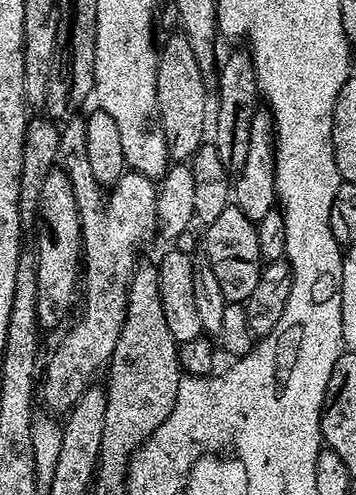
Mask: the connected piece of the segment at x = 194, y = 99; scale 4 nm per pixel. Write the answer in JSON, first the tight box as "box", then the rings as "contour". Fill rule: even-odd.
{"box":[156,34,210,162],"contour":[[[182,34],[175,35],[165,42],[156,57],[156,116],[169,157],[176,162],[188,162],[206,140],[204,127],[210,124],[210,88],[202,78],[202,70],[198,70],[198,58],[194,58],[190,42]]]}

